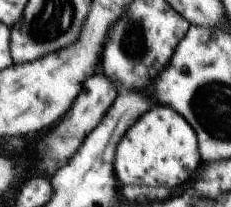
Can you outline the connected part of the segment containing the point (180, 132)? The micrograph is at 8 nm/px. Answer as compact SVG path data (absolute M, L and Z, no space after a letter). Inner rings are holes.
M159 105L148 109L127 128L114 151L113 173L118 186L179 186L197 167L202 166L195 134L189 124L173 110Z

